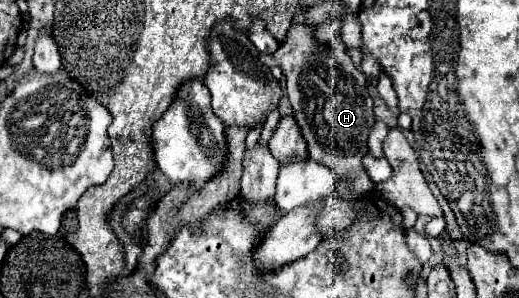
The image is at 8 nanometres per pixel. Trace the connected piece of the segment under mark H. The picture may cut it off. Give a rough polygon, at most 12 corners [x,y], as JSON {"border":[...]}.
{"border":[[293,24],[275,52],[309,158],[375,188],[367,78],[341,34]]}

